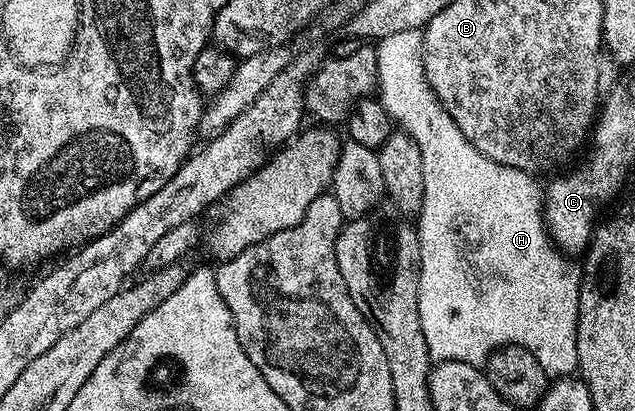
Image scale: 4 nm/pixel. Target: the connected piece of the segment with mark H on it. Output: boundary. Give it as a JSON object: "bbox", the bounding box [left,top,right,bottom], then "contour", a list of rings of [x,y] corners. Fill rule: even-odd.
{"bbox":[376,30,582,376],"contour":[[[409,30],[408,32],[396,32],[391,38],[381,39],[376,46],[378,52],[378,84],[376,97],[382,103],[382,107],[390,114],[391,119],[401,129],[416,140],[420,148],[420,156],[424,160],[424,200],[420,212],[416,215],[416,229],[418,231],[418,243],[420,244],[420,264],[418,265],[418,312],[420,314],[420,328],[424,332],[424,340],[428,344],[428,352],[431,359],[438,362],[472,362],[485,363],[494,351],[501,346],[523,346],[540,360],[540,368],[548,376],[570,376],[577,371],[578,357],[576,356],[576,324],[578,323],[578,301],[580,300],[580,280],[582,275],[579,267],[574,266],[569,257],[559,250],[546,231],[546,216],[544,213],[544,194],[536,183],[535,175],[524,172],[520,168],[512,168],[508,164],[500,164],[484,152],[480,152],[456,128],[456,122],[452,116],[440,104],[440,100],[432,92],[432,88],[426,79],[424,72],[424,60],[422,59],[422,30]]]}

